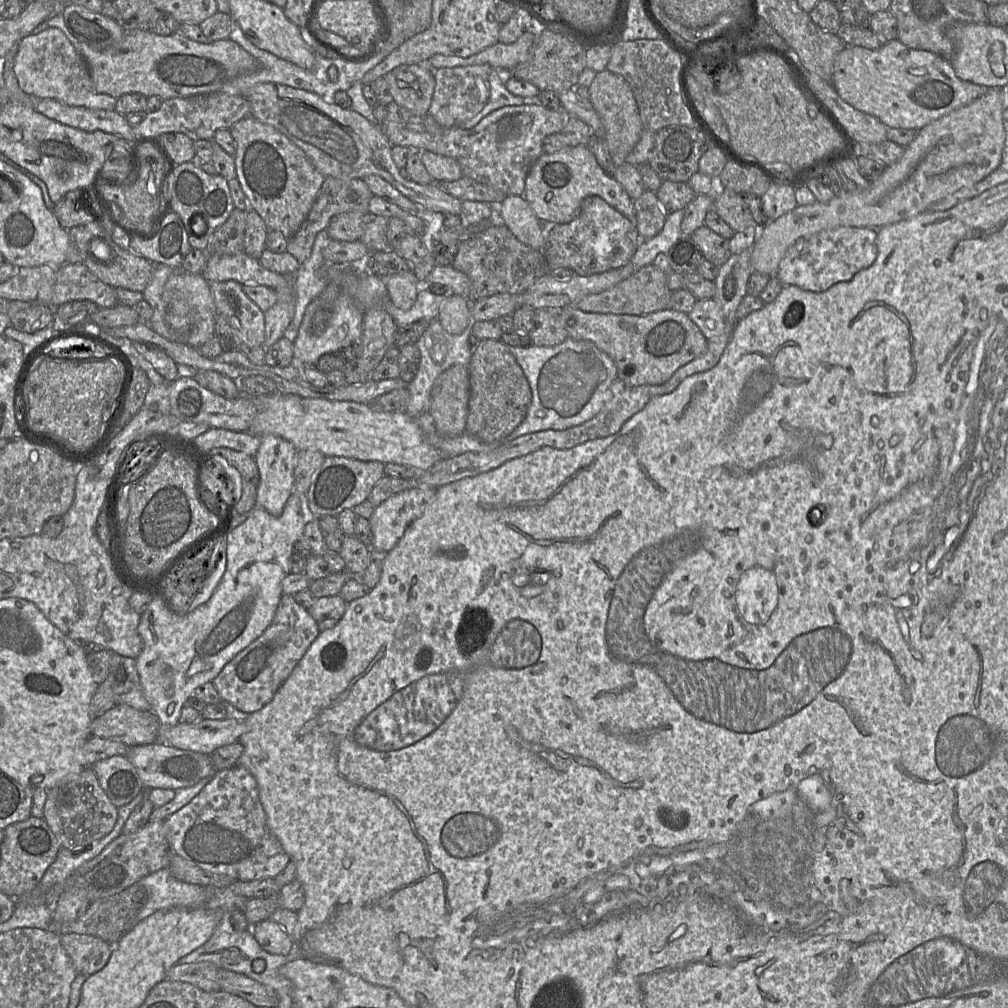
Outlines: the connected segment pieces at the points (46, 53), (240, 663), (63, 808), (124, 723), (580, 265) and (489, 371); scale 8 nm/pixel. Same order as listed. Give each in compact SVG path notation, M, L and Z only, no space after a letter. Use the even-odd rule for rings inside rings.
M49 27L21 39L14 73L19 87L30 96L51 98L70 106L115 110L117 98L95 91L86 61L58 28Z
M282 594L270 626L211 681L221 701L227 701L246 713L263 708L272 700L319 633L318 622L311 614L292 595Z
M85 767L80 773L71 775L47 790L43 818L61 847L70 851L87 848L93 842L109 834L118 816L118 808L101 788L92 767Z
M116 704L93 719L91 736L111 738L129 747L159 741L161 723L152 710L138 710L127 704Z
M589 196L582 202L579 215L569 223L556 224L546 235L543 253L549 270L569 269L578 275L592 275L620 268L628 264L641 242L637 227L626 216L599 196Z
M483 339L468 364L470 395L466 429L483 442L496 442L511 434L526 417L532 394L522 368L501 340Z

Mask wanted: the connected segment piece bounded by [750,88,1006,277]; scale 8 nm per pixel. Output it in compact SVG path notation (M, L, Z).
M989 88L986 93L984 93L982 96L975 99L968 105L960 107L940 117L939 119L927 124L923 128L921 128L918 131L914 140L907 147L904 148L904 153L902 157L895 164L891 166L886 166L881 176L877 178L875 181L871 181L871 185L866 191L859 192L859 193L852 193L846 190L841 190L838 194L836 194L828 202L816 201L815 203L810 204L810 205L805 205L805 206L798 205L796 208L782 215L776 220L766 221L763 227L759 227L758 237L752 247L752 255L751 255L751 260L750 260L751 273L759 272L759 273L768 275L770 277L776 277L779 263L785 256L786 251L797 239L801 237L816 234L826 229L832 229L832 228L841 227L841 226L880 228L885 225L890 225L890 224L894 224L899 221L902 221L902 220L907 220L907 219L913 218L921 213L928 211L928 209L933 203L956 192L957 190L964 188L964 187L972 186L973 184L984 179L986 176L991 174L994 170L996 170L1002 161L1002 152L1003 152L1005 138L1006 138L1006 132L1003 126L1003 119L1002 119L1002 104L1003 104L1003 98L1002 98L1001 88Z

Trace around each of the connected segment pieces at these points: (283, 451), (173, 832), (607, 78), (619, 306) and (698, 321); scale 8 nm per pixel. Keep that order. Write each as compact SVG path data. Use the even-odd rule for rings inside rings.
M279 436L260 437L260 446L254 456L260 481L256 506L273 516L279 516L293 492L296 447Z
M239 765L217 771L198 795L164 820L164 831L171 853L237 881L275 878L290 862L269 830L255 777Z
M608 69L597 72L588 89L590 101L604 127L604 141L608 151L616 162L624 162L644 130L632 89L621 75Z
M650 264L635 271L615 286L578 301L576 306L588 313L646 315L669 308L672 291L667 286L667 274Z
M714 299L697 300L688 316L708 340L725 332L725 316Z

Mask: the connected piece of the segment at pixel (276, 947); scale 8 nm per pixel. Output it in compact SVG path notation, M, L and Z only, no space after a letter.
M266 919L252 926L251 930L266 952L275 955L290 954L293 948L292 939L277 922Z

